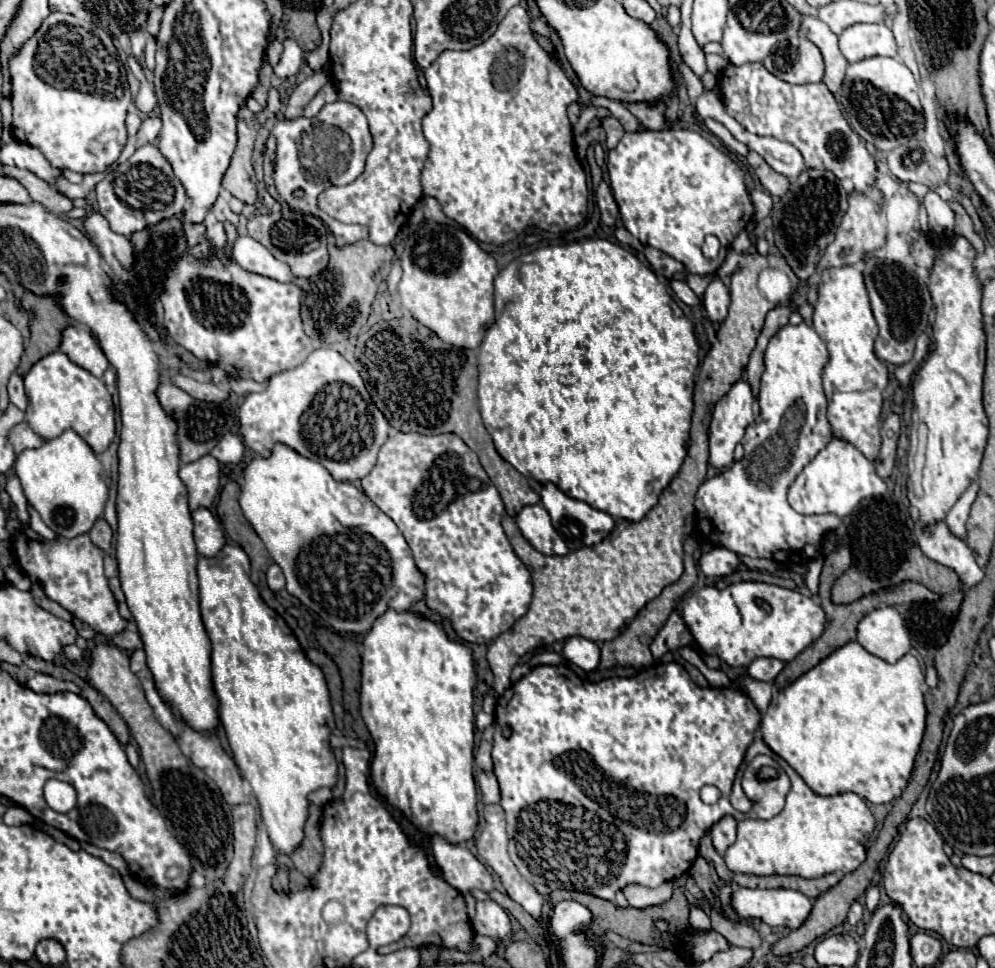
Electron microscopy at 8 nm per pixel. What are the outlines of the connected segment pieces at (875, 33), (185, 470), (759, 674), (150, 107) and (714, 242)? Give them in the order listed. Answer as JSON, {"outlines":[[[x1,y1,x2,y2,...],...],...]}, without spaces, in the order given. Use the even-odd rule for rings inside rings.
{"outlines":[[[852,24,840,34,840,48,848,62,870,56,896,58,894,34,886,24]],[[206,454,196,462,180,466,180,478,188,488,190,510,210,506,220,486,220,462]],[[756,658,756,660,746,668,746,676,752,678,752,680,772,682,782,668,784,668,784,662,782,662,782,660,776,660,776,658]],[[140,66,134,68,134,74,136,74,136,78,140,80,140,92,138,92,138,98,136,98,136,106,138,106,140,112,150,114,150,112,154,112,154,108,156,108,156,96,154,96,154,92,152,92,152,88,148,86,148,82,146,82,144,72,142,72]],[[706,236,706,242,704,242,704,246,702,246,702,252,704,252,704,256,708,256,708,258,716,258,718,256,718,250,720,250,720,242,718,242,718,238,716,236]]]}

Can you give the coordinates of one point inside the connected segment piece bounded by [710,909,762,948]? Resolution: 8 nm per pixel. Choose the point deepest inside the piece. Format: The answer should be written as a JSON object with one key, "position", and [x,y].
{"position":[742,934]}

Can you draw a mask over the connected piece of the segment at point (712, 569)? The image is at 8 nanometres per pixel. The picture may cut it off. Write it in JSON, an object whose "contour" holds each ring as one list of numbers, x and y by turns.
{"contour":[[714,548,700,558,700,568,704,576,710,576,710,578,732,574,738,564,740,564,738,554,728,548]]}

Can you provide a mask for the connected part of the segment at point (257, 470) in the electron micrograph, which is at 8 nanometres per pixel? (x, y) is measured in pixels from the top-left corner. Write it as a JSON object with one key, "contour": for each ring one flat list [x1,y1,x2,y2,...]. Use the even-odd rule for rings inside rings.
{"contour":[[276,444,274,446,274,452,270,458,262,458,262,456,256,456,248,468,244,470,244,486,242,486,242,494,240,494,240,506,242,506,242,512,246,516,246,520,252,524,252,528,256,530,256,534,262,538,262,542,266,544,266,550,270,552,270,556,274,558,274,562,282,568,284,576,286,576,286,590,296,596,306,608,314,610,324,622,328,622,336,632,346,632,346,634,366,634,374,620,378,616,384,614,386,608,392,608,392,606,400,606,400,612,404,610,410,610,412,604,416,604,418,600,424,598,424,574,418,570,416,562,414,562,414,556,412,556,412,550,410,546,406,544,402,532,398,530,398,526,394,524,394,520,390,520,370,498,366,498,366,494,362,490,358,490,356,486,352,486,350,482,336,482,328,472,326,468,322,468,322,464,310,460,310,458,304,458,300,456,298,452,294,452,292,448,284,446,284,444]]}

